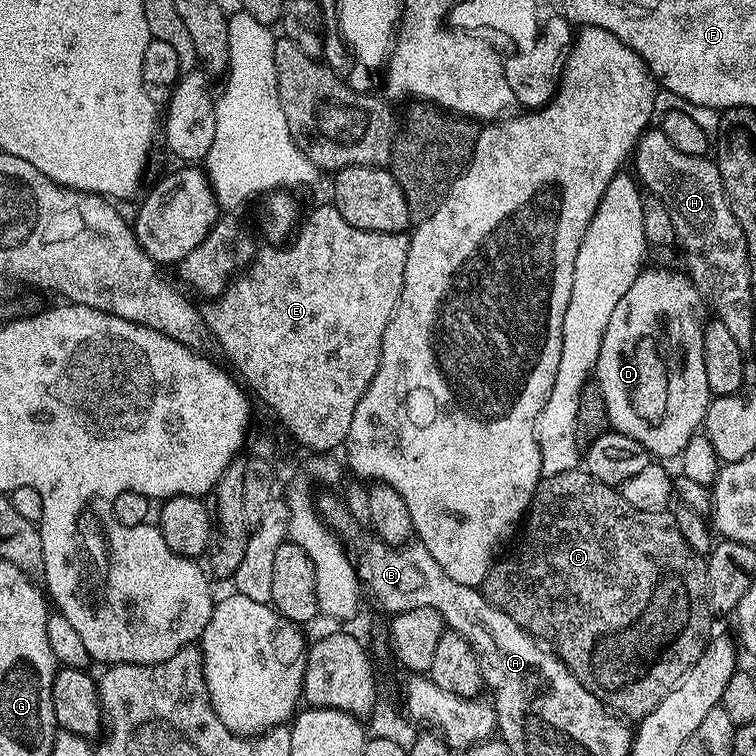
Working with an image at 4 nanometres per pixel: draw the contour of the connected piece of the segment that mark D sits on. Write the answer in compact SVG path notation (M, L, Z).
M650 268L641 271L640 276L634 278L634 286L630 286L630 290L626 290L626 294L622 294L622 298L618 298L618 306L614 306L614 314L610 314L610 323L607 324L606 334L602 338L602 350L598 354L594 380L600 385L602 398L606 398L608 422L615 431L634 438L634 442L638 442L653 457L674 456L676 458L681 455L693 436L697 435L698 429L703 425L704 416L708 412L710 393L706 382L706 362L704 361L706 328L704 324L700 325L700 300L696 297L697 289L694 287L693 277L688 274L683 276L680 272L671 272L668 268Z

